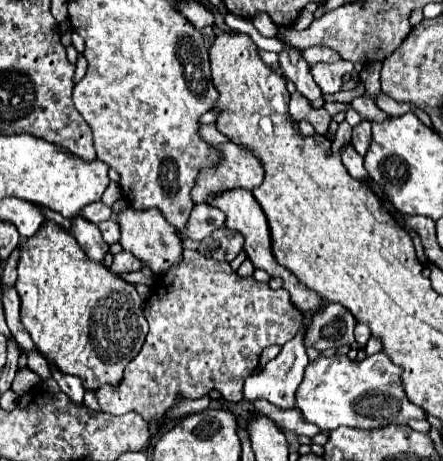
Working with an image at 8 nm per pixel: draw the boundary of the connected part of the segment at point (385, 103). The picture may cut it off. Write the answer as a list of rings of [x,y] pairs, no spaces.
[[[383,93],[377,97],[377,105],[379,105],[385,113],[389,113],[391,117],[399,117],[399,115],[405,115],[405,113],[415,113],[421,121],[427,119],[427,115],[425,115],[419,107],[415,107],[415,105],[411,105],[411,103],[397,103],[397,101],[393,101],[391,97],[387,97],[387,95],[383,95]]]

